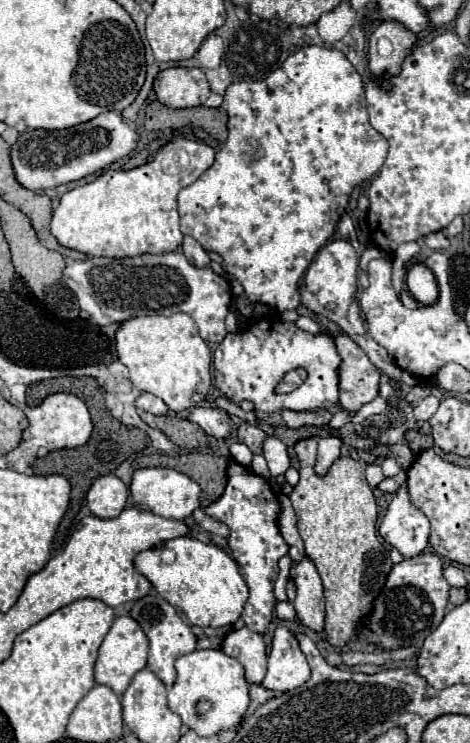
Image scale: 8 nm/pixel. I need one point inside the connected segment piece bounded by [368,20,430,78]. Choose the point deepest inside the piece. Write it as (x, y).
(389, 43)

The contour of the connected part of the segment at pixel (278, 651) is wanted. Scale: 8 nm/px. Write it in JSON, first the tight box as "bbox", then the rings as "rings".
{"bbox":[262,624,310,692],"rings":[[[280,624],[272,638],[272,650],[268,656],[268,672],[262,682],[264,688],[274,692],[286,692],[302,686],[310,678],[310,666],[306,656],[298,648],[294,632]]]}

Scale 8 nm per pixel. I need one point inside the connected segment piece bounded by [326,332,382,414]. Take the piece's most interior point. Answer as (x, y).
(359, 378)

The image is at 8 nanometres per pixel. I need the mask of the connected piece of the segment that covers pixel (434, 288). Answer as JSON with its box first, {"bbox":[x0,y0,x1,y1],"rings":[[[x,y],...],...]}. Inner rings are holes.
{"bbox":[406,264,440,306],"rings":[[[412,264],[408,268],[408,272],[406,272],[406,288],[414,296],[414,300],[424,304],[424,306],[434,304],[438,300],[438,296],[440,296],[436,276],[424,264]]]}

